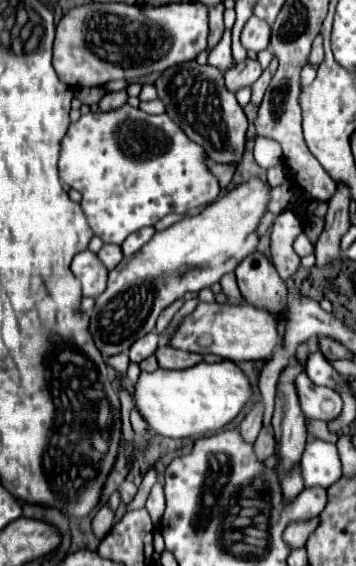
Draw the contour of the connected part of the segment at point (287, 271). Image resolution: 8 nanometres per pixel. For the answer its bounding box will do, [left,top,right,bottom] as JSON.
[271,211,305,279]

